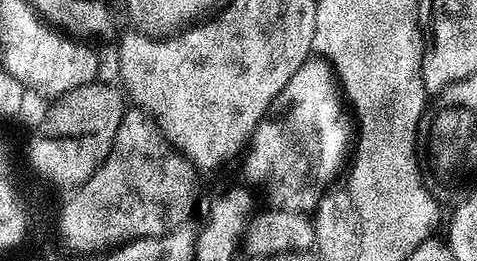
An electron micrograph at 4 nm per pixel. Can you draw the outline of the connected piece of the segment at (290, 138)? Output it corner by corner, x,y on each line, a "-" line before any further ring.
309,57
296,70
294,77
286,81
282,93
274,97
274,101
268,106
267,113
260,118
260,124
252,130
252,138
248,140
246,150
242,155
244,179
268,198
269,208
299,213
315,212
320,199
329,194
333,186
331,183
339,177
340,170
342,170
341,175
345,170
350,159
350,144
353,139
354,123
350,118
345,96
342,94
342,88
331,62
323,57

